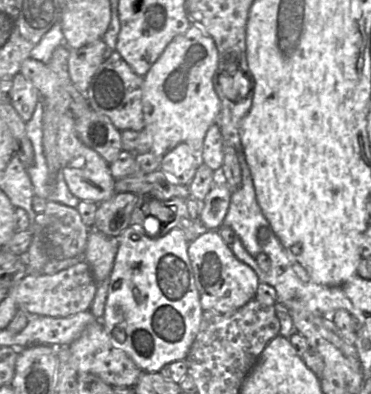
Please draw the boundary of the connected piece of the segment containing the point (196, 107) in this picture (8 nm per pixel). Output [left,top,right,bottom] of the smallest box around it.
[142,24,221,159]

